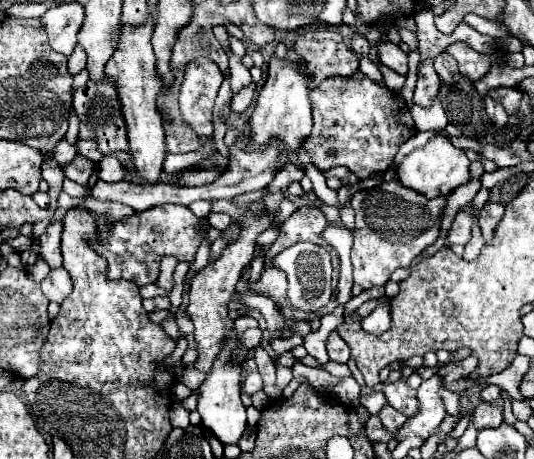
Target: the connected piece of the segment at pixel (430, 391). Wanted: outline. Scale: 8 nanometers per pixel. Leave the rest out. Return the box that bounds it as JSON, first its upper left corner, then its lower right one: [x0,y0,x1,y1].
[396,375,446,441]

